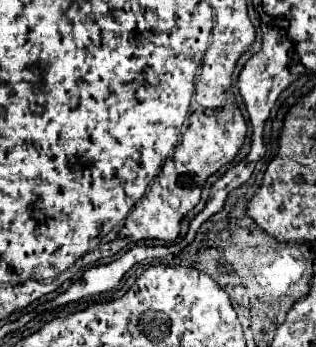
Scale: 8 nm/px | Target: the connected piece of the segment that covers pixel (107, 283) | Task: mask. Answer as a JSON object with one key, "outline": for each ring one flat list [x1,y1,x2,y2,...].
{"outline":[[128,251,113,263,91,267,65,293,61,293,61,297,51,299,47,305,49,307,61,307,63,303,79,301,79,299,83,299,87,295,109,291,109,289,117,287,117,283,121,281,121,275,125,275,127,269,131,269,136,263,137,261,132,251]]}

